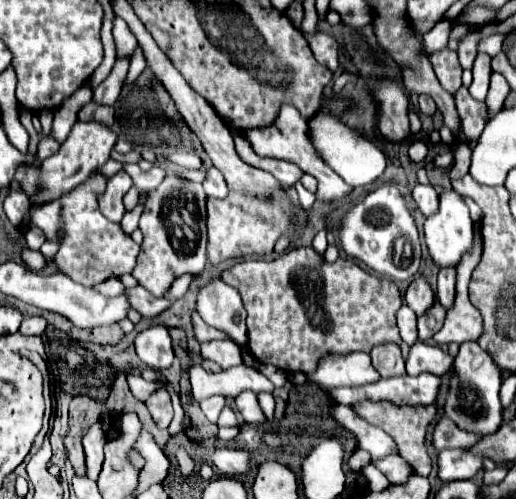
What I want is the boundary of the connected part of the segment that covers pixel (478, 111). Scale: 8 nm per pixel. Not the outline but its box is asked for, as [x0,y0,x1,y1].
[456,88,486,140]

